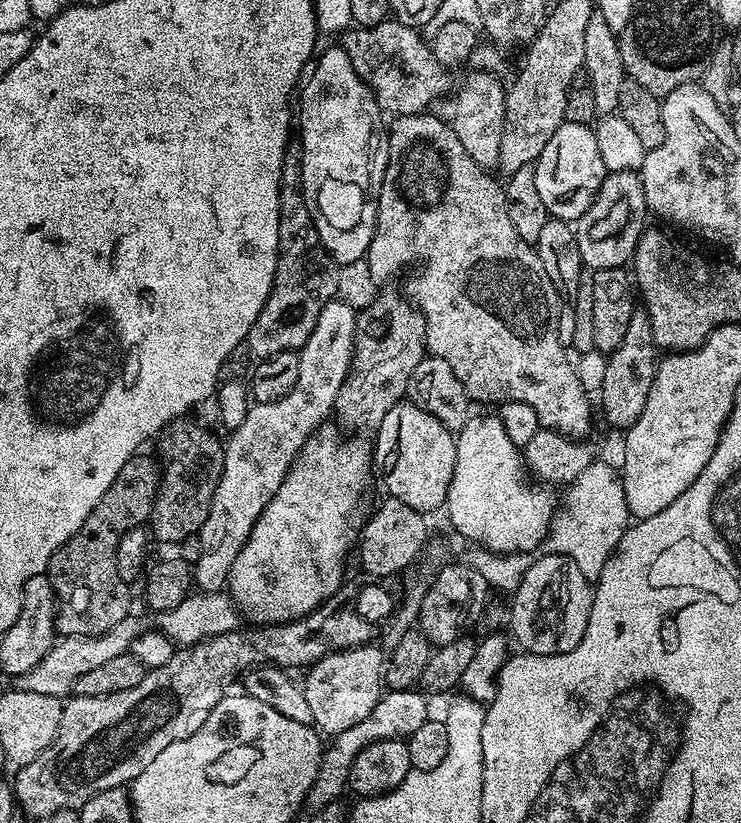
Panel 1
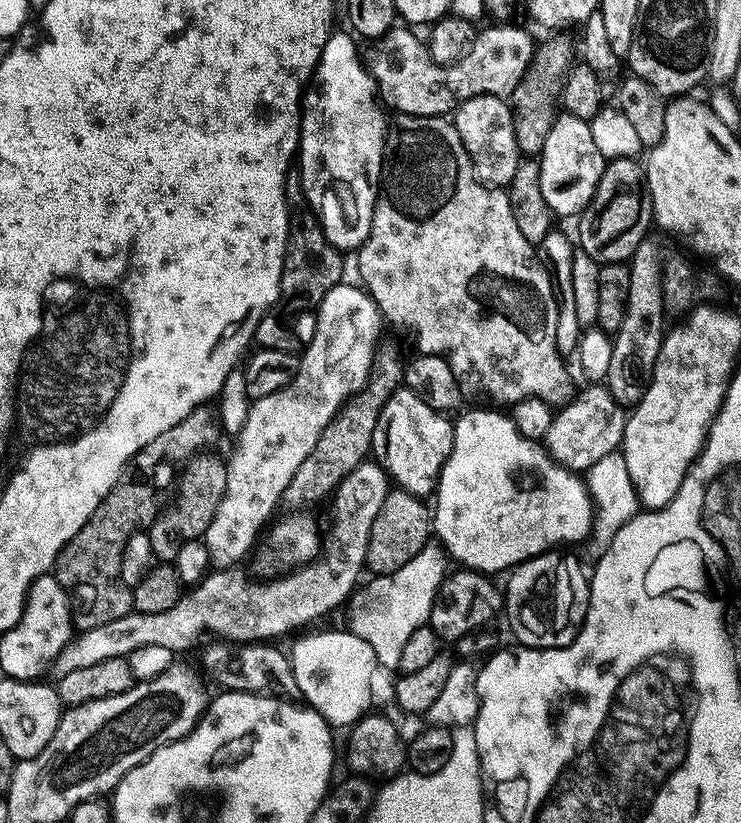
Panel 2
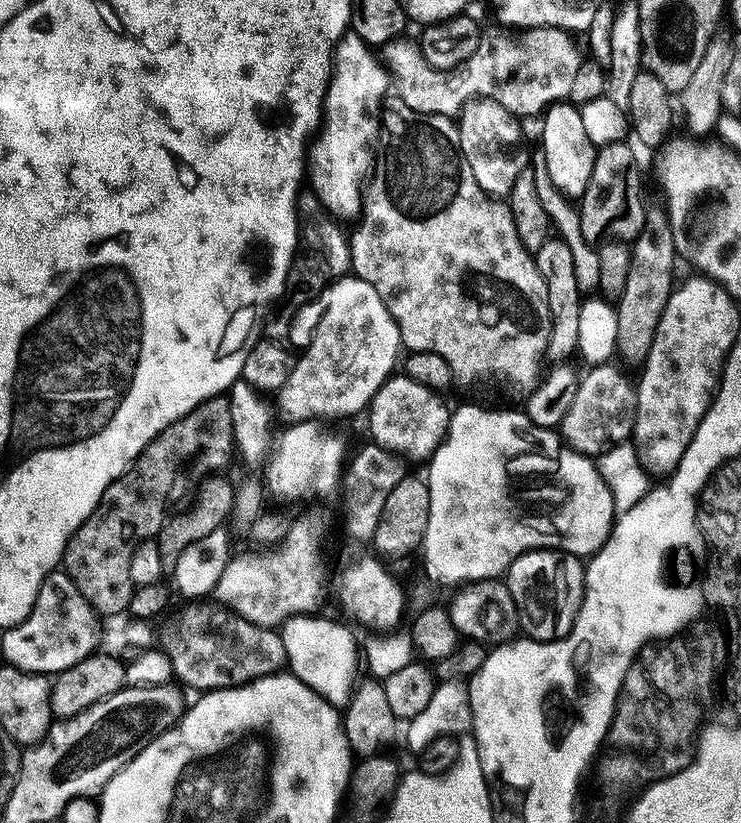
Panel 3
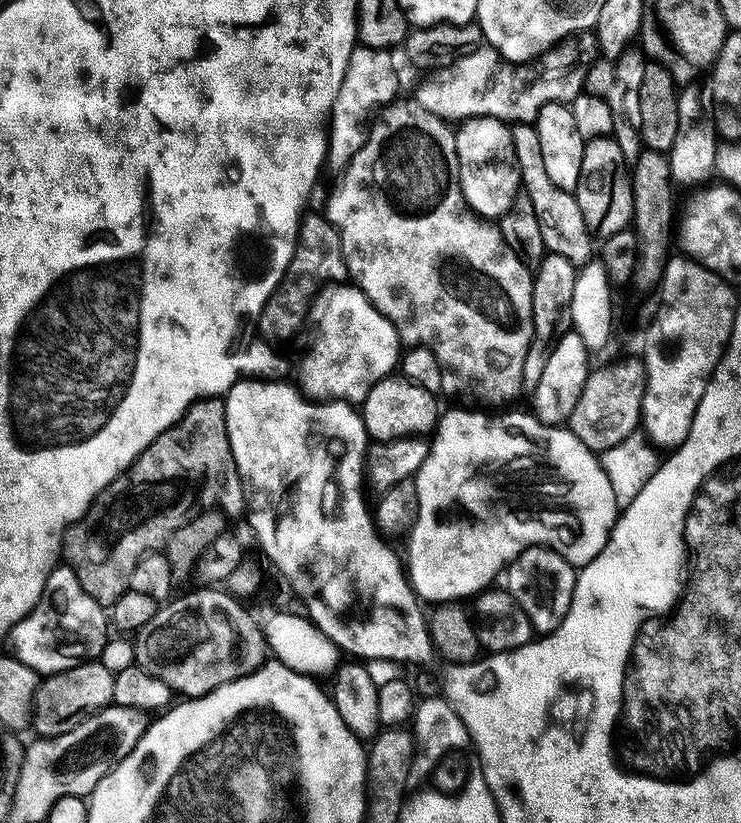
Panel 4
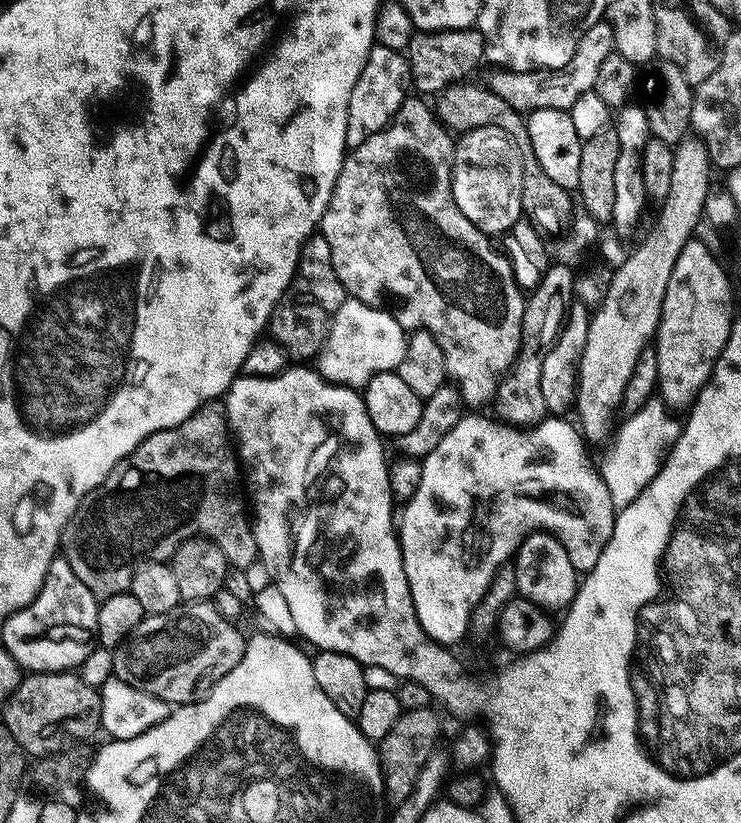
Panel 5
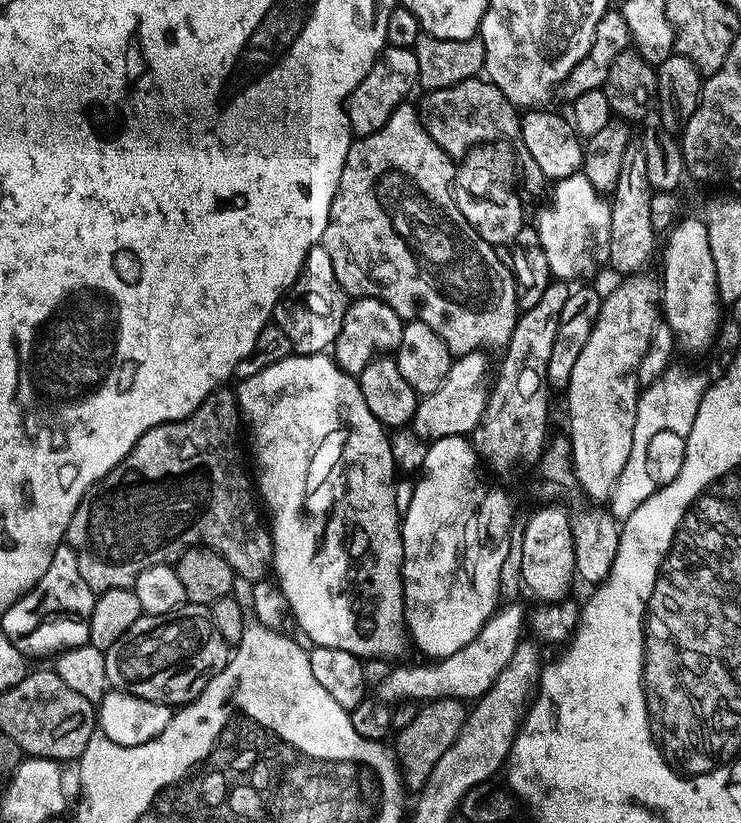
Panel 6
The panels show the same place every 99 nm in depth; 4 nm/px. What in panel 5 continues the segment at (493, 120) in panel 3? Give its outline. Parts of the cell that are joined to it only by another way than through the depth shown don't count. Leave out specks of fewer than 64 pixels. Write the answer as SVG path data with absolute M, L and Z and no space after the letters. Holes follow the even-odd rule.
M486 125L475 128L463 133L455 141L452 153L452 197L458 210L462 210L462 214L470 218L470 222L476 229L489 237L496 238L499 232L511 233L513 226L522 218L523 164L524 156L514 137L506 130L499 129L498 126Z

